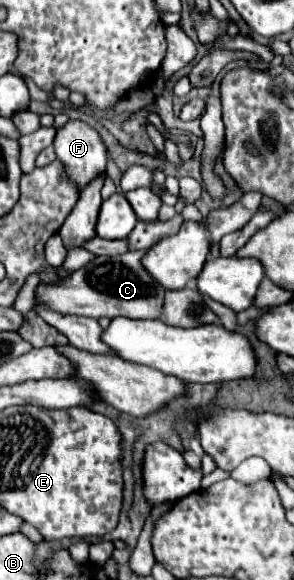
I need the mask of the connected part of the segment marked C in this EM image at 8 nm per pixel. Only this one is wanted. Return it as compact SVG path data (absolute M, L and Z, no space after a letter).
M146 250L124 252L118 256L98 256L80 270L74 270L70 276L60 278L58 282L38 284L34 290L32 310L52 310L58 314L74 314L74 316L90 316L90 318L158 318L164 302L166 290L148 276L142 268L140 258Z

